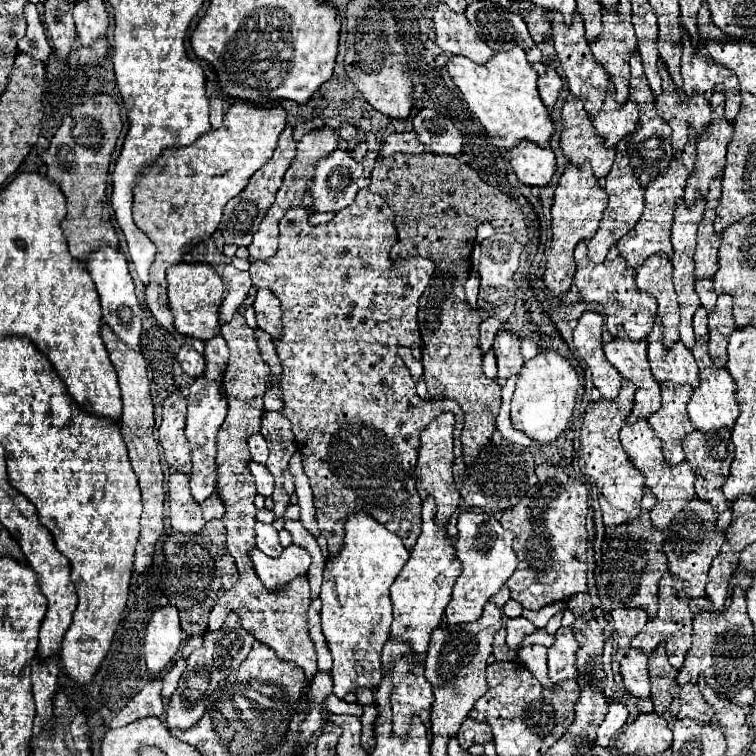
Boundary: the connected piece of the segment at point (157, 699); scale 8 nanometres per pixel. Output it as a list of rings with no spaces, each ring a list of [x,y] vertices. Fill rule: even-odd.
[[[153,680],[147,686],[141,688],[141,692],[137,692],[127,706],[111,720],[111,728],[121,728],[127,726],[129,722],[135,722],[139,718],[147,718],[147,716],[163,716],[165,714],[165,706],[163,706],[163,698],[161,698],[161,680]]]

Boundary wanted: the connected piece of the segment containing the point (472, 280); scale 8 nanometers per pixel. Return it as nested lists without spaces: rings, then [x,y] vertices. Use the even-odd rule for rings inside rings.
[[[475,270],[469,272],[467,282],[465,282],[465,294],[467,294],[467,304],[471,308],[477,308],[477,292],[479,292],[479,276]]]

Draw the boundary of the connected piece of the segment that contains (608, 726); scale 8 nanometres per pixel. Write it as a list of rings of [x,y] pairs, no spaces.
[[[611,702],[609,704],[609,712],[607,712],[605,720],[601,722],[601,726],[597,730],[597,742],[599,742],[599,746],[603,746],[603,748],[611,746],[615,734],[625,724],[627,716],[629,716],[629,712],[627,712],[627,708],[623,704],[619,704],[619,702]]]

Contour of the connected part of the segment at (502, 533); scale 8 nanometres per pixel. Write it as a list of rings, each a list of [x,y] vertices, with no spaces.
[[[463,512],[459,516],[457,528],[459,528],[459,540],[455,550],[463,566],[463,572],[455,582],[451,602],[445,608],[445,618],[449,624],[475,622],[481,616],[481,610],[489,602],[489,598],[503,588],[503,584],[517,568],[517,556],[513,552],[515,534],[505,530],[495,516],[485,512]]]

